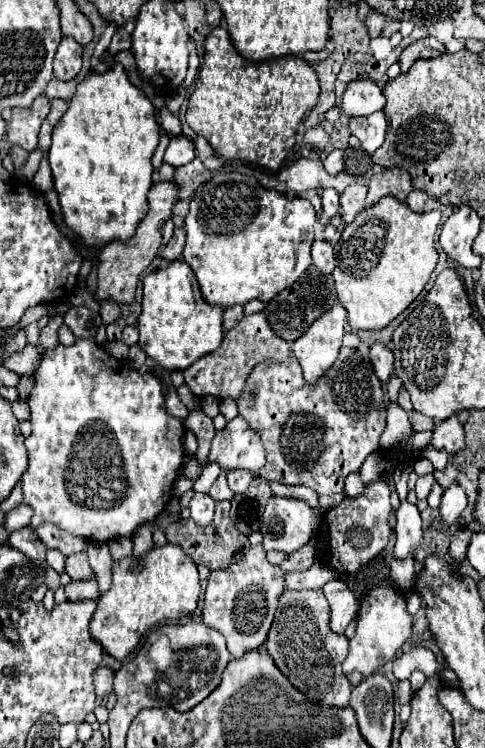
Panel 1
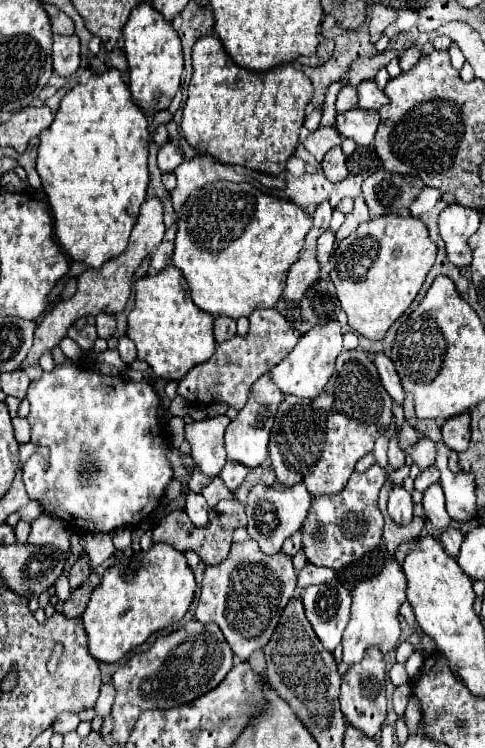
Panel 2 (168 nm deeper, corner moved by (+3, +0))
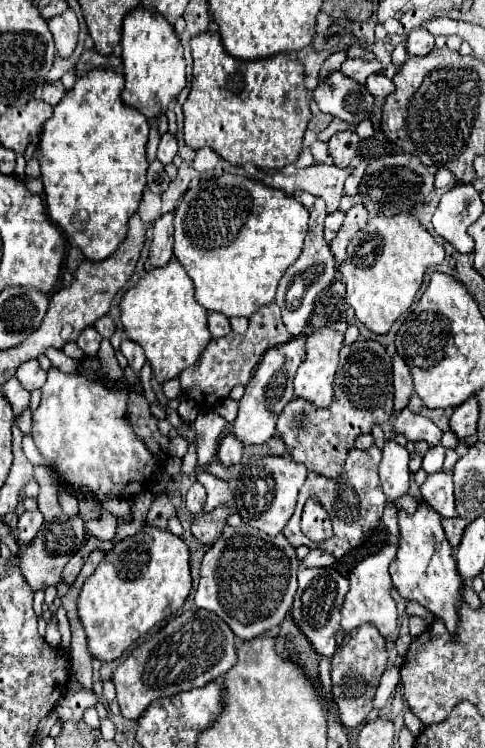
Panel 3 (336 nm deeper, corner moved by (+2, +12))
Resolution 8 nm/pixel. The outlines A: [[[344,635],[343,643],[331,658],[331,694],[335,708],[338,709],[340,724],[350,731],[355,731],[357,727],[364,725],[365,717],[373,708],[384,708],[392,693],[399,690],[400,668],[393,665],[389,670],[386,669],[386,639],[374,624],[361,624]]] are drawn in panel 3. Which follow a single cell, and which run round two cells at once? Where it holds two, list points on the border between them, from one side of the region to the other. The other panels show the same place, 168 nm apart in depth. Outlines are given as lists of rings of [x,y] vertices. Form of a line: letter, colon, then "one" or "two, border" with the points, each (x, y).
A: two, border (386, 669), (379, 678), (379, 683), (372, 699), (373, 707)

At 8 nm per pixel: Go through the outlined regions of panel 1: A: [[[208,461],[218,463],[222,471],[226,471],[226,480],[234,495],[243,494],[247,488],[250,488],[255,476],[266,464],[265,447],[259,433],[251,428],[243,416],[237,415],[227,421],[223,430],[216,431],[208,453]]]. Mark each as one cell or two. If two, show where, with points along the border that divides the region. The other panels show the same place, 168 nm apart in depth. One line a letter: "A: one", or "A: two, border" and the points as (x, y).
A: two, border (226, 471), (241, 468), (255, 475)

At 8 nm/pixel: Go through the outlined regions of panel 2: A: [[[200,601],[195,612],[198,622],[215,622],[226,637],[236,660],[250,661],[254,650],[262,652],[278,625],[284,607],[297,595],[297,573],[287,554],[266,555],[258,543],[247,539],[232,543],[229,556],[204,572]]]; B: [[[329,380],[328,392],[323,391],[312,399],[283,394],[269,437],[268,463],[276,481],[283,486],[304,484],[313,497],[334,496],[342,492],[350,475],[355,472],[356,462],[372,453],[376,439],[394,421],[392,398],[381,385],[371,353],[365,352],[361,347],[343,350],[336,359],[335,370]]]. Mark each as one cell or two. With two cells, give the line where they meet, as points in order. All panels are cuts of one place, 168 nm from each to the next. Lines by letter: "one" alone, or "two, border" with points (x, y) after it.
A: one
B: one

